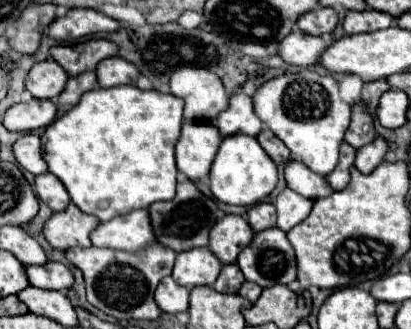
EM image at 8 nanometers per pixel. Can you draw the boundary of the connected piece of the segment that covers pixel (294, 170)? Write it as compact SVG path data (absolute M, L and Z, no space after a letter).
M288 162L284 168L286 186L294 192L298 192L304 198L316 200L332 194L334 190L326 184L326 178L320 174L314 174L310 168L302 166L302 162Z

